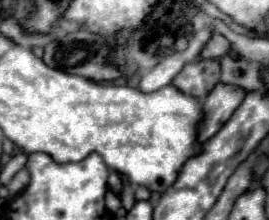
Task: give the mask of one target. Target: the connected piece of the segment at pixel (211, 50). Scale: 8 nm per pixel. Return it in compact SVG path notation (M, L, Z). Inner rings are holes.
M215 34L215 36L211 38L211 42L203 48L203 52L201 52L199 58L219 58L219 56L223 56L223 54L227 54L227 52L229 52L229 42L227 42L223 36Z

